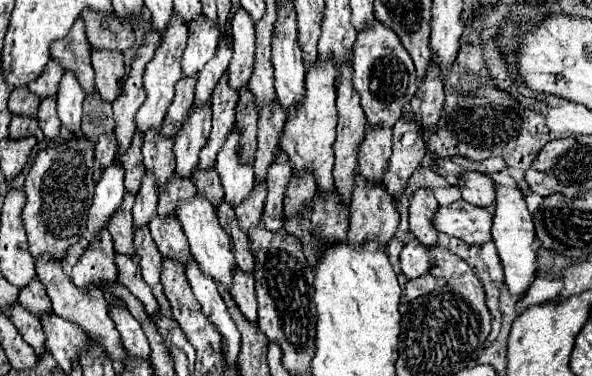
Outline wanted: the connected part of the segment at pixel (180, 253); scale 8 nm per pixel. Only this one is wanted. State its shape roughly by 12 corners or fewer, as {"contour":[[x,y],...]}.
{"contour":[[151,220],[163,258],[187,266],[187,236],[179,220]]}

